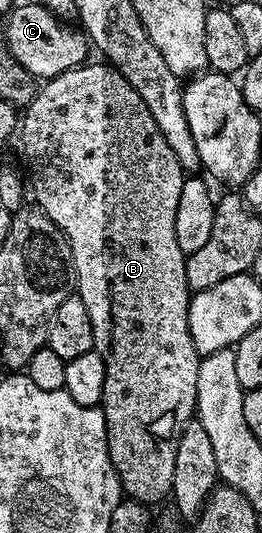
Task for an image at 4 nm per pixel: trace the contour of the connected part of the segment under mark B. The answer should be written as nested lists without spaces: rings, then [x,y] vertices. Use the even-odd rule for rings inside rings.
[[[88,61],[69,69],[57,77],[46,80],[36,90],[33,101],[28,103],[21,115],[21,126],[17,131],[17,143],[23,150],[23,163],[27,166],[26,178],[29,180],[29,191],[35,194],[34,202],[66,235],[71,250],[73,283],[81,301],[85,301],[85,309],[89,309],[89,321],[93,325],[94,350],[105,361],[105,393],[103,394],[103,416],[107,422],[107,448],[109,457],[115,466],[115,472],[124,492],[139,503],[154,505],[158,499],[167,499],[173,485],[173,465],[177,458],[177,441],[183,432],[183,426],[196,414],[197,401],[197,369],[200,355],[193,345],[193,337],[189,333],[187,310],[192,292],[187,290],[185,281],[185,265],[187,256],[183,254],[181,245],[177,245],[177,201],[181,201],[181,189],[185,172],[177,161],[177,153],[169,149],[169,141],[157,129],[157,121],[153,121],[153,113],[145,101],[141,101],[137,89],[125,81],[121,72],[106,62]]]

